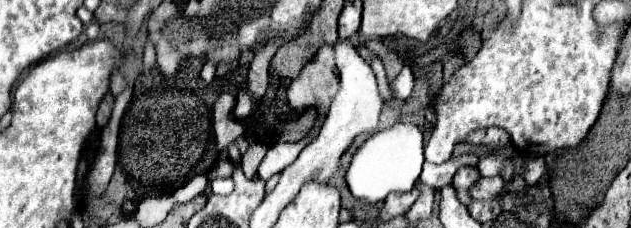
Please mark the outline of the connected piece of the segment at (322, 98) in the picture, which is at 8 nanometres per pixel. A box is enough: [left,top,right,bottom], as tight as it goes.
[287,47,339,118]

